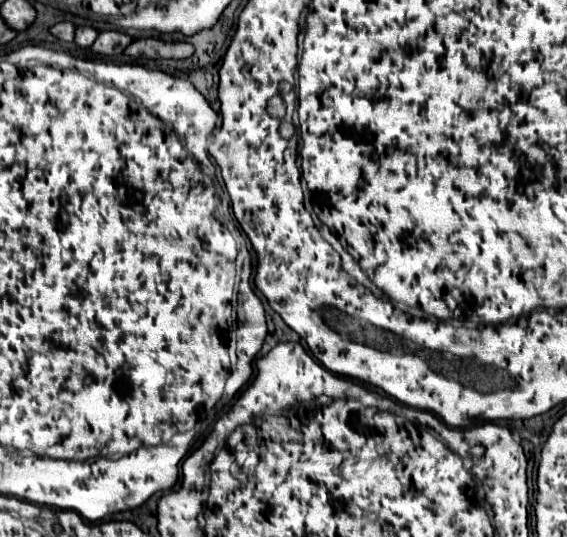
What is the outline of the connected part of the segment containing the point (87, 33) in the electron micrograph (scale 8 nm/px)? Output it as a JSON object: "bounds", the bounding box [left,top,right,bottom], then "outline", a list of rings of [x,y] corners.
{"bounds":[74,27,98,47],"outline":[[[78,27],[76,35],[74,35],[74,43],[78,47],[90,47],[94,43],[96,35],[98,35],[98,31],[92,29],[92,27]]]}

